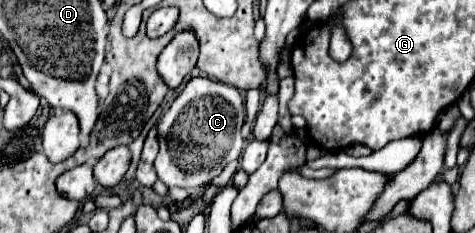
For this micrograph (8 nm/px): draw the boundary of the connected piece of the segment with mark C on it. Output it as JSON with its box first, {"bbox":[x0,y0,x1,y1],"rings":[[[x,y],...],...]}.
{"bbox":[154,76,246,190],"rings":[[[206,76],[190,78],[186,88],[176,96],[156,126],[160,152],[154,166],[158,178],[166,186],[180,186],[190,190],[210,184],[228,162],[240,158],[244,148],[240,128],[244,118],[246,106],[238,88],[210,80]]]}

